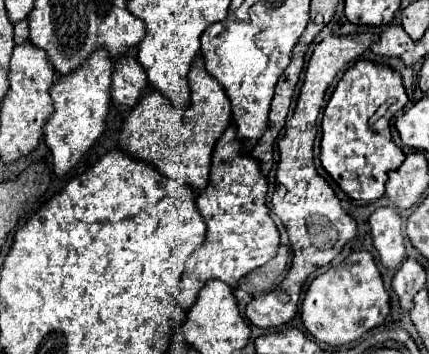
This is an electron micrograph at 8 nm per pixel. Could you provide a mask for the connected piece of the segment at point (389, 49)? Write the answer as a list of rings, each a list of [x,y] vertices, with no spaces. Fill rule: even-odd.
[[[387,25],[379,35],[379,45],[375,45],[375,53],[387,57],[401,57],[405,51],[411,51],[413,39],[403,31],[401,25]]]

